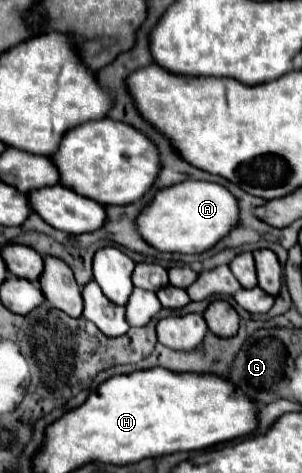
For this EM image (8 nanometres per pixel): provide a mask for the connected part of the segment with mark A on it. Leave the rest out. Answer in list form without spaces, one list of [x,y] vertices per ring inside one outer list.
[[[185,180],[169,188],[161,188],[153,200],[135,218],[139,236],[159,252],[201,254],[215,246],[239,222],[239,208],[233,194],[215,184],[201,180]]]

